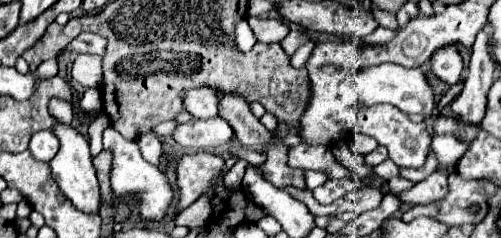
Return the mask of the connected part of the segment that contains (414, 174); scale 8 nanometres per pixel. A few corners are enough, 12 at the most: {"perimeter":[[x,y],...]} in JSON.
{"perimeter":[[435,153],[421,169],[401,169],[413,183],[427,179],[437,169]]}

